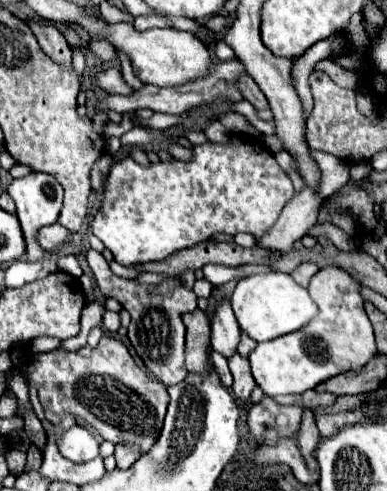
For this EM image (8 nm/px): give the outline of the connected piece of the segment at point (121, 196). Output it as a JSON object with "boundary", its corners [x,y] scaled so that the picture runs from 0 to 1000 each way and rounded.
{"boundary":[[[599,275],[594,291],[501,295],[496,328],[398,332],[388,340],[357,336],[341,320],[305,328],[279,365],[274,397],[238,450],[238,475],[289,511],[310,540],[367,540],[429,527],[434,519],[537,491],[553,475],[646,475],[672,487],[718,446],[739,409],[760,397],[749,360],[724,344],[708,316],[672,283],[641,275]]]}

